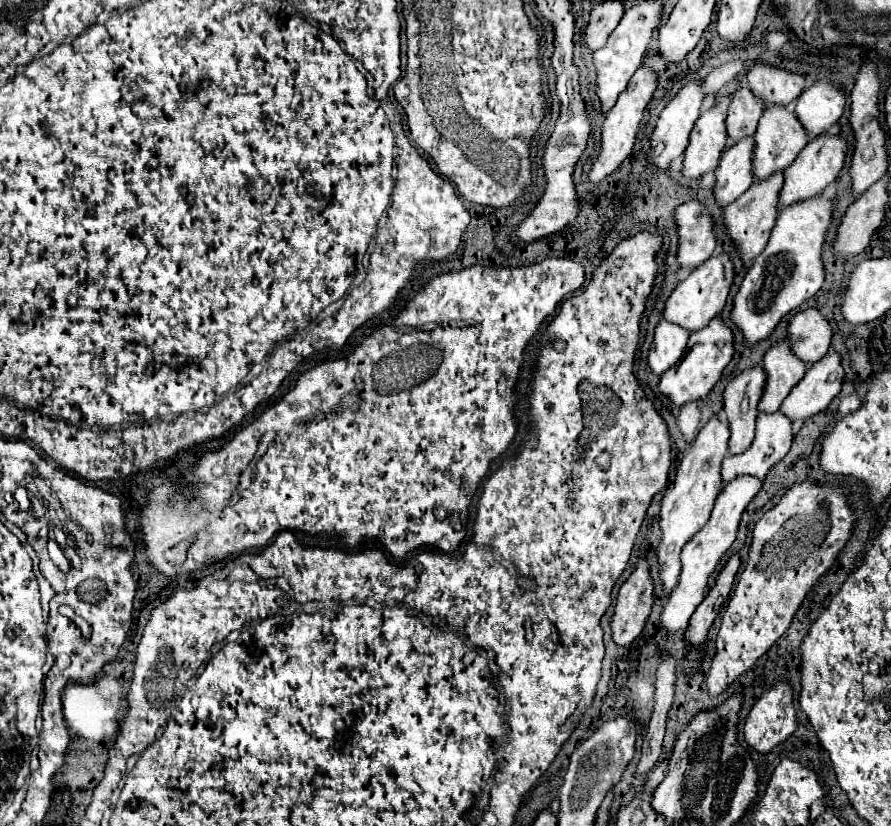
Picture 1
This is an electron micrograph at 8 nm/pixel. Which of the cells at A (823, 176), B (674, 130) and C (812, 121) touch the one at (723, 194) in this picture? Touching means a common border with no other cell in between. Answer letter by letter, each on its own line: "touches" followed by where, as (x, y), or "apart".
A: apart
B: apart
C: apart

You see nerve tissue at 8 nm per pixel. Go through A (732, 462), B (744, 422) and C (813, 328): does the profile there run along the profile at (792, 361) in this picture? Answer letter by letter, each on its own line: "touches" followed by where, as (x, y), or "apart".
A: touches (768, 412)
B: touches (764, 387)
C: touches (795, 352)

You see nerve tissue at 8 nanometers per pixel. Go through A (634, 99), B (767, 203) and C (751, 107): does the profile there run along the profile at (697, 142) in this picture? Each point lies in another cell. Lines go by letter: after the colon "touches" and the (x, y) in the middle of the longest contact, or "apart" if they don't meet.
A: apart
B: apart
C: touches (725, 119)

